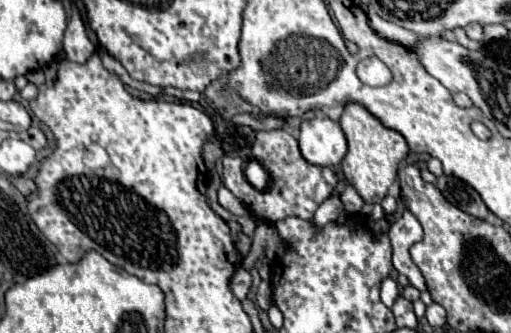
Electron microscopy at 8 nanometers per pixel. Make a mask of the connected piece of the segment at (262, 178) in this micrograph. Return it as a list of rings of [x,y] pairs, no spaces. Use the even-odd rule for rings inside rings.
[[[250,160],[246,165],[244,170],[244,174],[257,190],[264,190],[268,184],[268,174],[266,174],[266,170],[256,162],[256,160]]]

